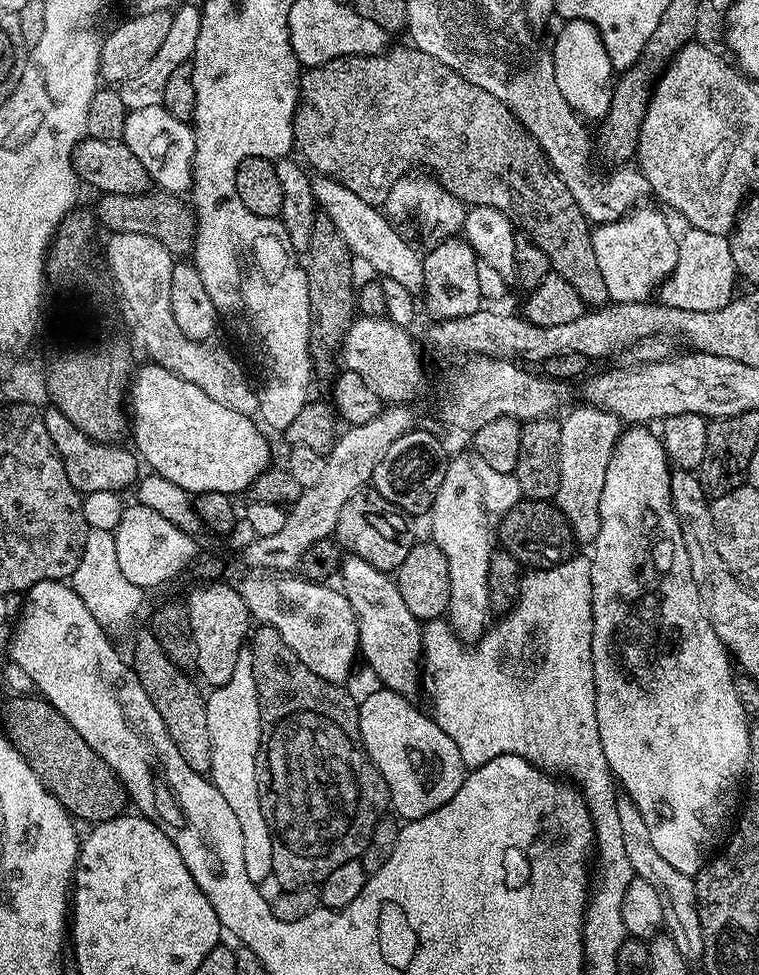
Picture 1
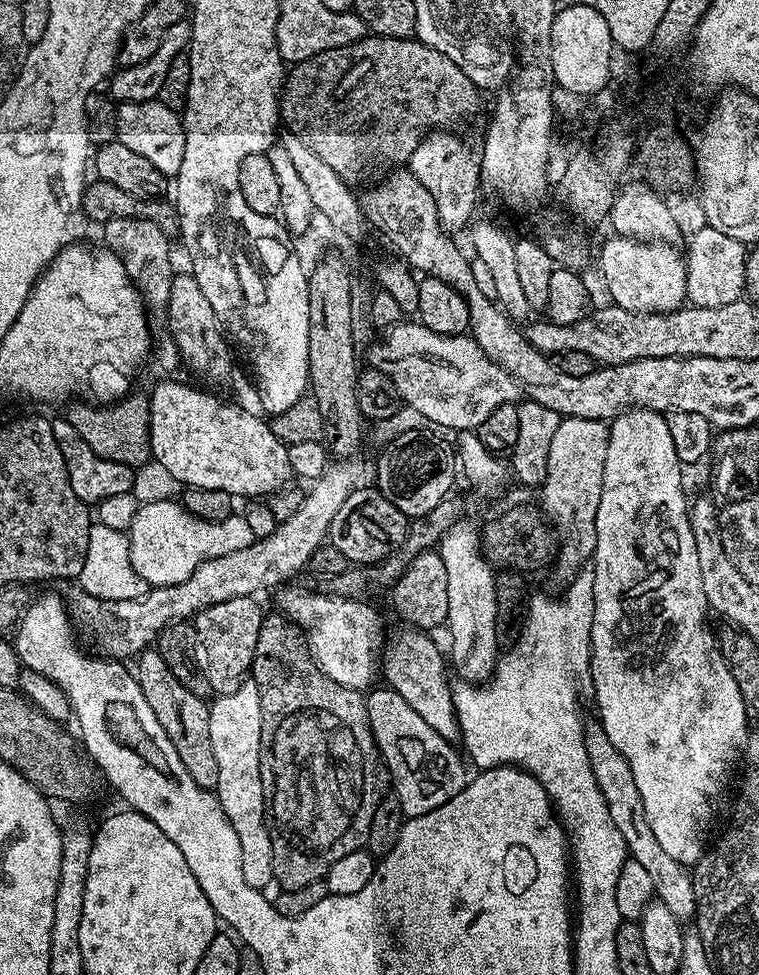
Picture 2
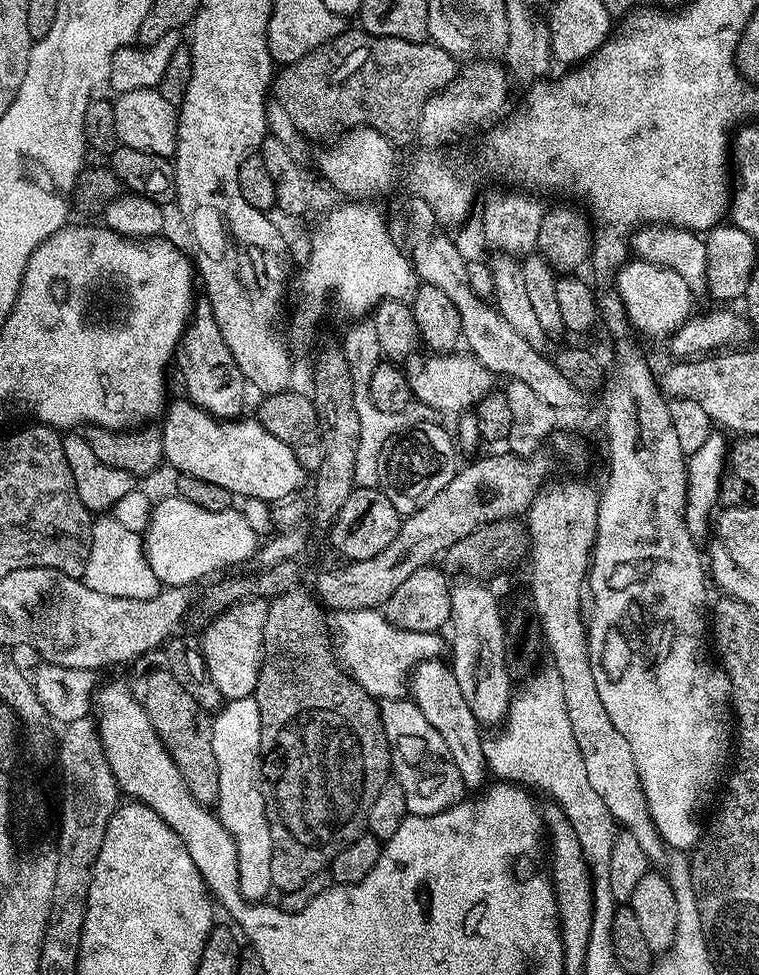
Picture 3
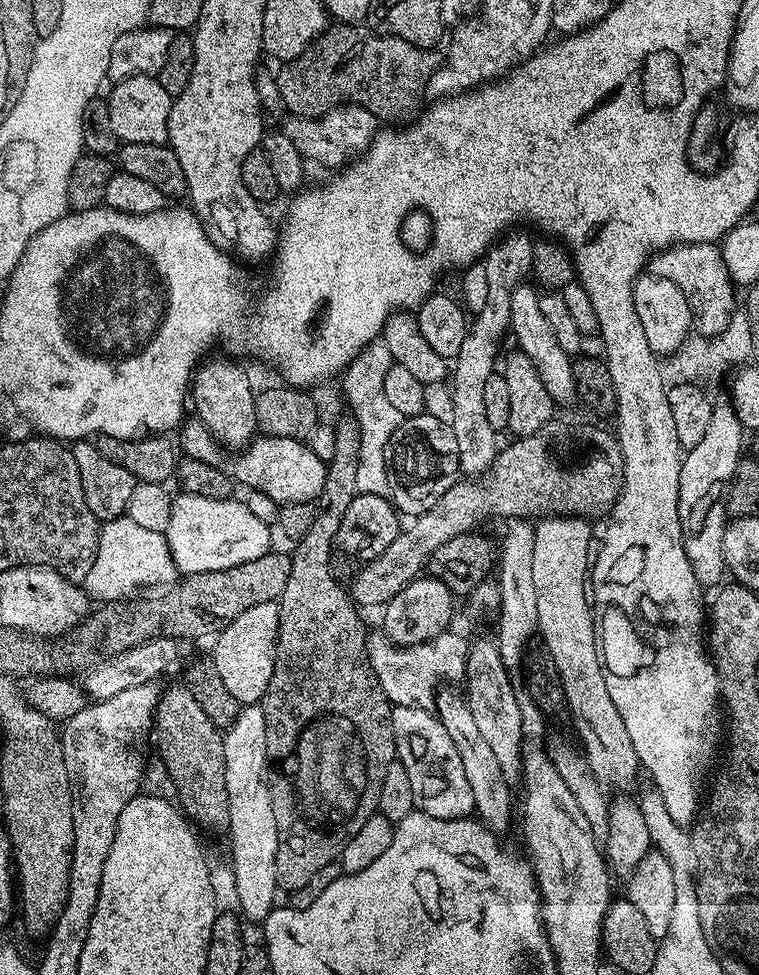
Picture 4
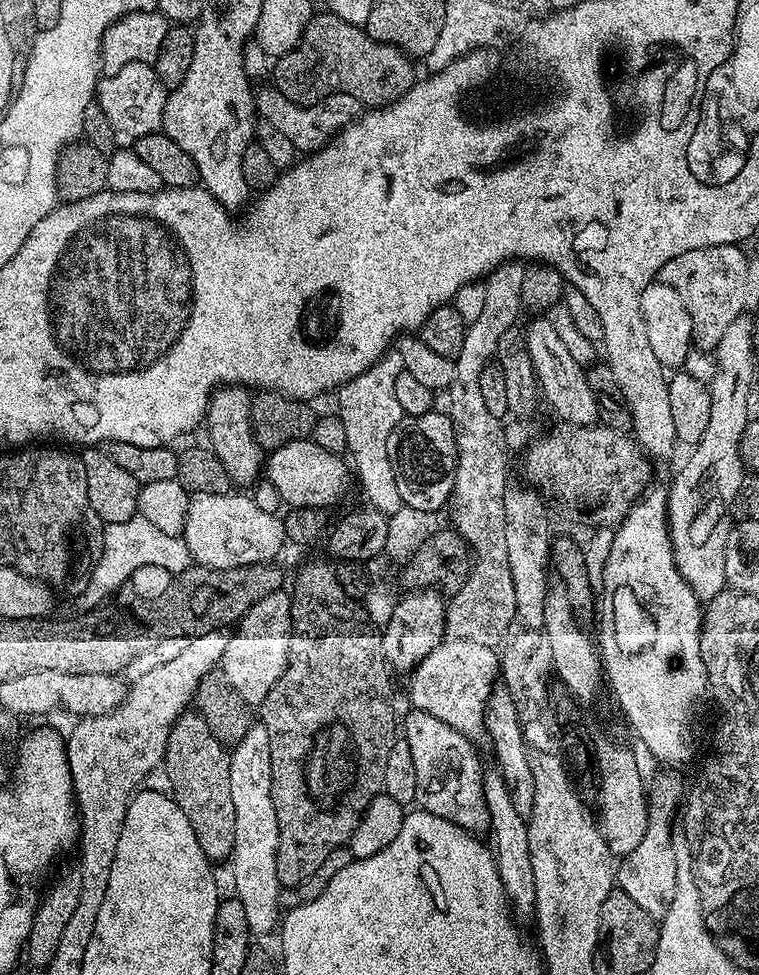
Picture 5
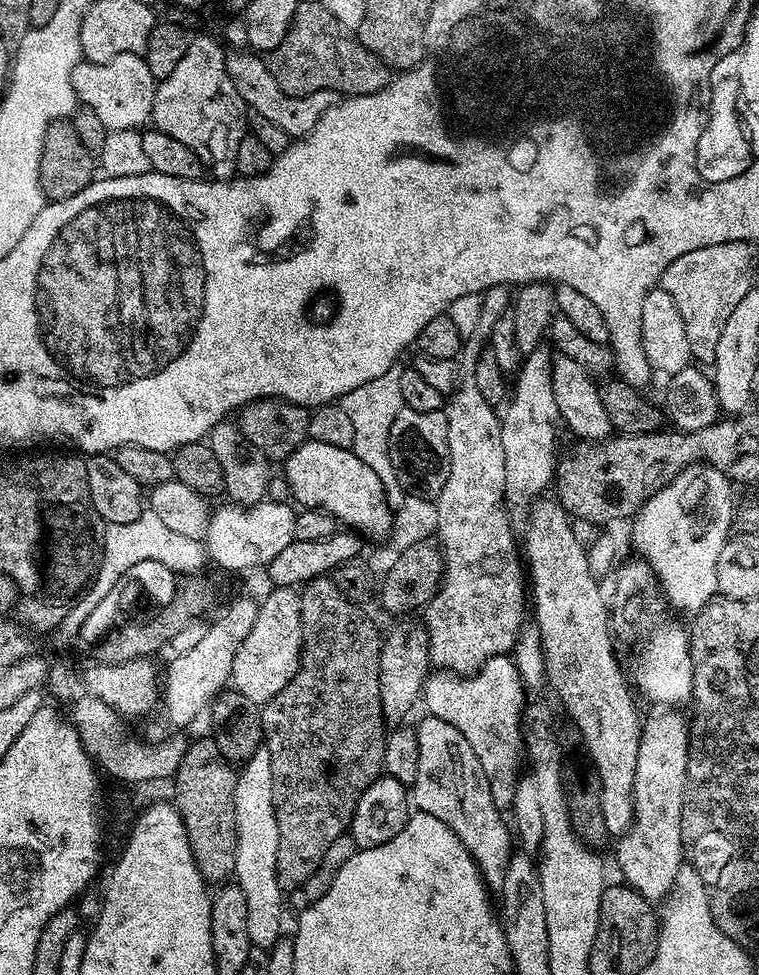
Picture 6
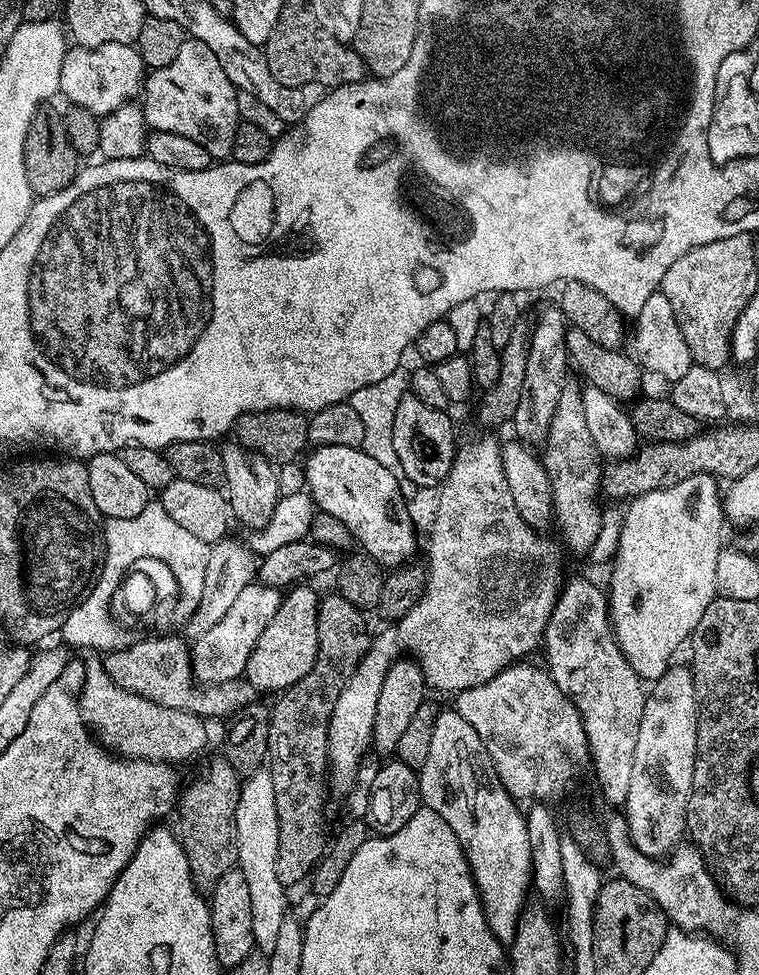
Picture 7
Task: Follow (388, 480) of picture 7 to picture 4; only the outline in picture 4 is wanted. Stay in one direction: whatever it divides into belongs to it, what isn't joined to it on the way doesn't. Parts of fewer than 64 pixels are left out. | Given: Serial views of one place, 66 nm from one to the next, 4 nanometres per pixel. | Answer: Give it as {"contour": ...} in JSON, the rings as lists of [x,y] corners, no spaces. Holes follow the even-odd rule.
{"contour":[[[260,434],[247,448],[237,451],[233,456],[236,457],[226,464],[226,471],[233,481],[245,488],[262,490],[264,494],[270,494],[270,498],[274,498],[278,505],[315,501],[326,482],[327,463],[320,460],[318,454],[309,450],[303,440],[274,438]]]}

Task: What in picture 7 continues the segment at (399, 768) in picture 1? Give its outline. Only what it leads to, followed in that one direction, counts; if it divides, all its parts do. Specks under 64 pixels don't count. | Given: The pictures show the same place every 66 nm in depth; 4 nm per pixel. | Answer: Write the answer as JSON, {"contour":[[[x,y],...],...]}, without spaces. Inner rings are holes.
{"contour":[[[455,710],[441,711],[434,722],[430,754],[426,754],[426,762],[418,770],[420,798],[423,807],[434,810],[454,830],[454,838],[458,838],[466,862],[472,868],[486,922],[494,938],[508,946],[518,930],[520,912],[533,887],[530,834],[526,834],[525,813],[522,808],[520,812],[516,805],[519,803],[509,796],[491,768],[492,760],[474,726]],[[487,772],[488,788],[480,788]]]}

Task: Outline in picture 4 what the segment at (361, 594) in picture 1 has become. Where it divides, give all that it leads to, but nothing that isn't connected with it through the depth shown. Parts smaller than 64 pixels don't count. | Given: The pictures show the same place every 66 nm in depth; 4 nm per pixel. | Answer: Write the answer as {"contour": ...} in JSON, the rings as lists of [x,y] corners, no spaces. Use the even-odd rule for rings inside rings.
{"contour":[[[439,689],[434,698],[434,710],[445,727],[446,732],[454,741],[458,749],[458,756],[462,758],[462,766],[466,773],[466,782],[469,783],[474,795],[474,810],[481,823],[497,834],[503,834],[512,820],[512,786],[505,780],[502,766],[491,750],[490,745],[479,732],[474,716],[463,695],[458,696],[452,690]]]}

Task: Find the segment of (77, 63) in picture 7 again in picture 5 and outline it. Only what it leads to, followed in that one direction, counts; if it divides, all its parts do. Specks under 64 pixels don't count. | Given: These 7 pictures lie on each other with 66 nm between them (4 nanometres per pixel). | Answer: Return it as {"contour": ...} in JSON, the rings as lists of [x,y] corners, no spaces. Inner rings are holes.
{"contour":[[[130,62],[130,66],[107,73],[96,84],[94,100],[102,106],[106,118],[110,118],[110,126],[114,126],[117,134],[135,138],[161,131],[165,95],[164,83],[156,77],[156,69],[152,64]]]}

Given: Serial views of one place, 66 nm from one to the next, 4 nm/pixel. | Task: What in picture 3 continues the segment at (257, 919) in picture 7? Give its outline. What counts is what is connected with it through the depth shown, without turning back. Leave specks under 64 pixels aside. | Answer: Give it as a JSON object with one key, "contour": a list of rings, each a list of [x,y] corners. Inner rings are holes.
{"contour":[[[255,695],[229,700],[215,713],[212,722],[214,758],[218,758],[218,798],[214,811],[222,826],[234,838],[238,850],[238,890],[245,900],[264,902],[273,891],[270,858],[274,842],[270,838],[270,822],[266,814],[266,785],[260,775],[260,743],[262,718],[258,714]]]}

